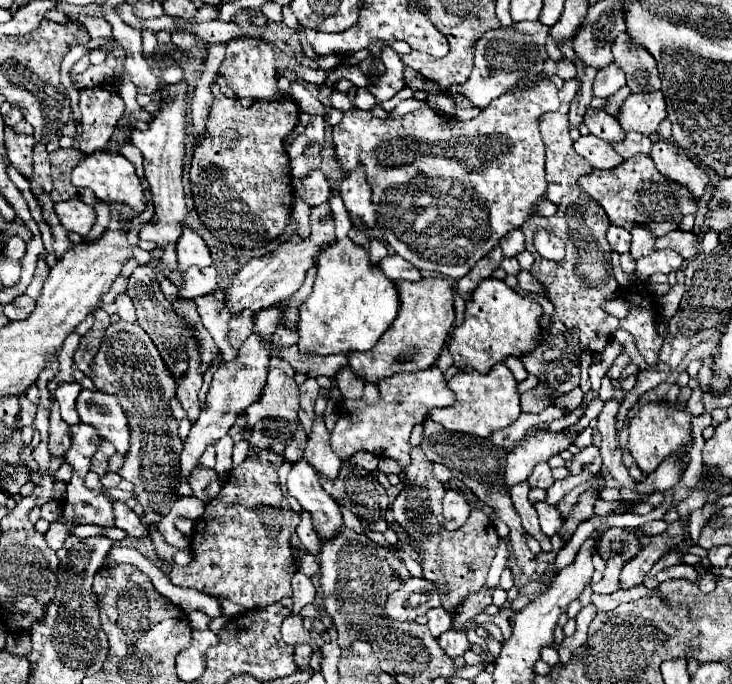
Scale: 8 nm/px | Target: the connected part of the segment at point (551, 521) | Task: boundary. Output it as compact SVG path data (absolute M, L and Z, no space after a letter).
M536 502L534 508L536 508L536 512L538 512L542 532L544 532L546 536L554 536L554 534L562 528L562 516L560 516L558 508L554 508L554 506L546 504L546 502Z

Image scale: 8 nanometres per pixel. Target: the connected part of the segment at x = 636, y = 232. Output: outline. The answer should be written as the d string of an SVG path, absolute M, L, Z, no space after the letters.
M634 226L634 228L630 230L630 234L632 234L630 254L632 254L634 260L638 260L638 258L648 256L648 254L654 252L654 240L656 240L656 236L650 234L644 226Z

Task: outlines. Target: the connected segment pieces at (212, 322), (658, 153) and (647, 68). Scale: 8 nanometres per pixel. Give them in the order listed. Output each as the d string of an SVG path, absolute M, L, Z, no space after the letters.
M216 286L214 292L210 292L206 296L198 296L196 304L198 304L202 324L208 328L214 342L222 350L222 358L226 362L236 360L238 350L228 342L228 320L232 314L224 306L224 288Z
M658 140L652 146L650 156L656 162L656 168L664 176L668 176L670 180L692 190L696 198L702 196L702 192L706 190L710 180L708 180L706 172L702 170L702 166L698 162L694 162L686 152L680 152L670 140Z
M622 32L612 48L614 64L626 72L626 84L632 92L654 92L660 90L660 76L656 60L644 48L630 42L626 32Z

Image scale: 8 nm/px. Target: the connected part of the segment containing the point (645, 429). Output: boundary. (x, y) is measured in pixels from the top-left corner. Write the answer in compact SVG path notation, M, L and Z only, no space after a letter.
M664 400L648 402L638 408L636 416L630 420L628 432L630 432L628 440L630 454L634 456L638 468L644 474L652 474L658 468L658 464L672 452L682 456L686 450L692 448L692 414L688 406L682 404L666 404Z

